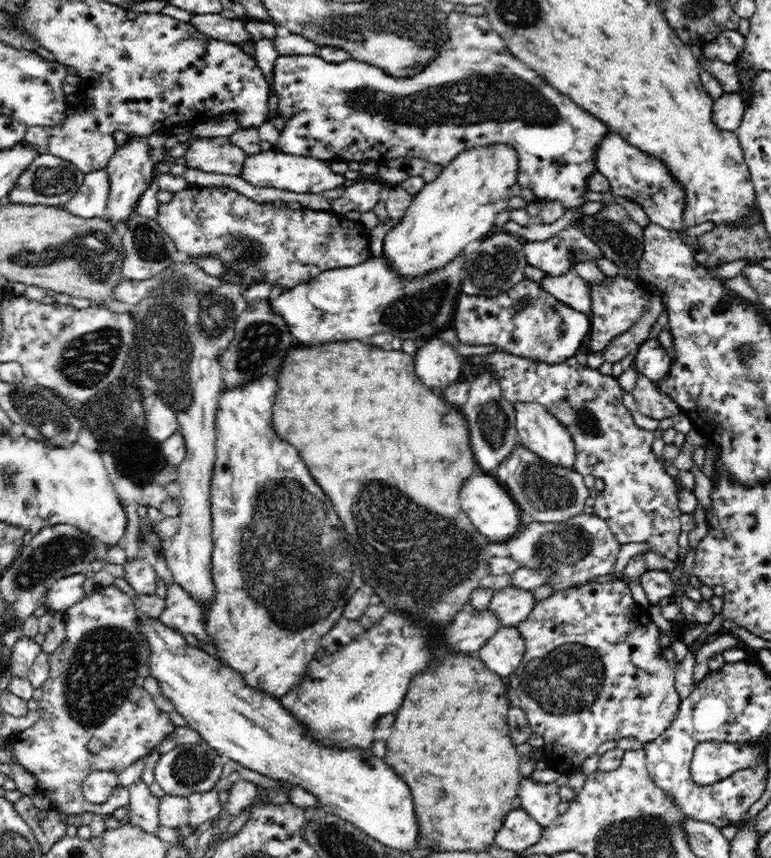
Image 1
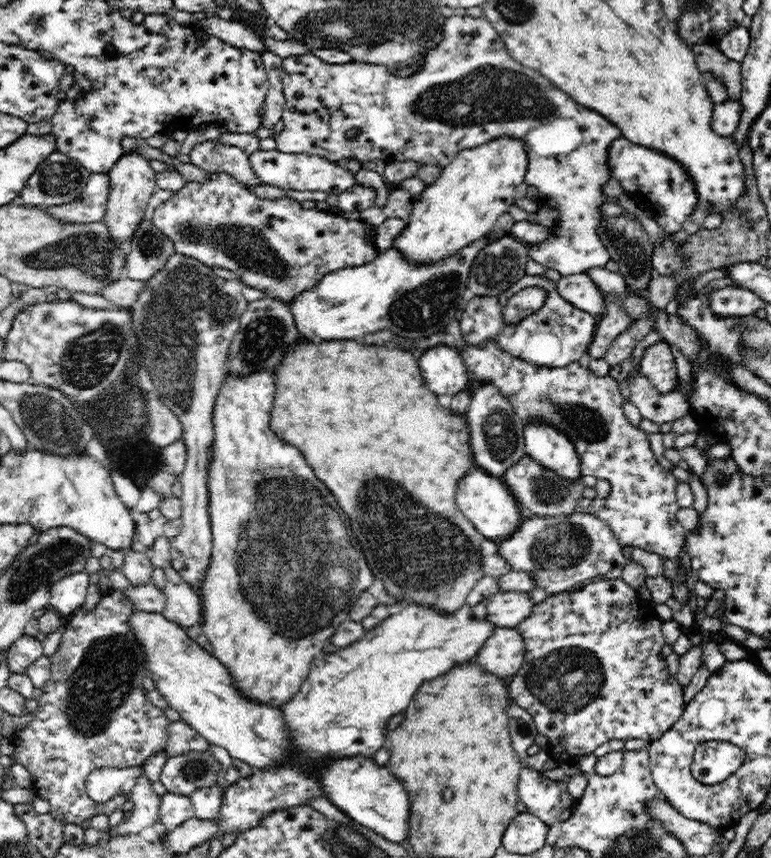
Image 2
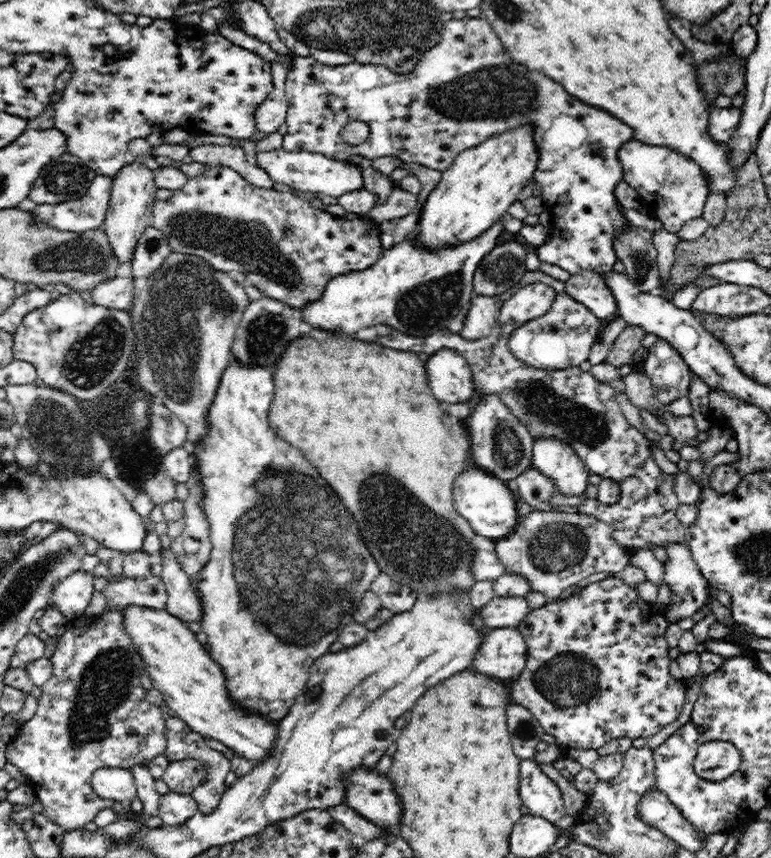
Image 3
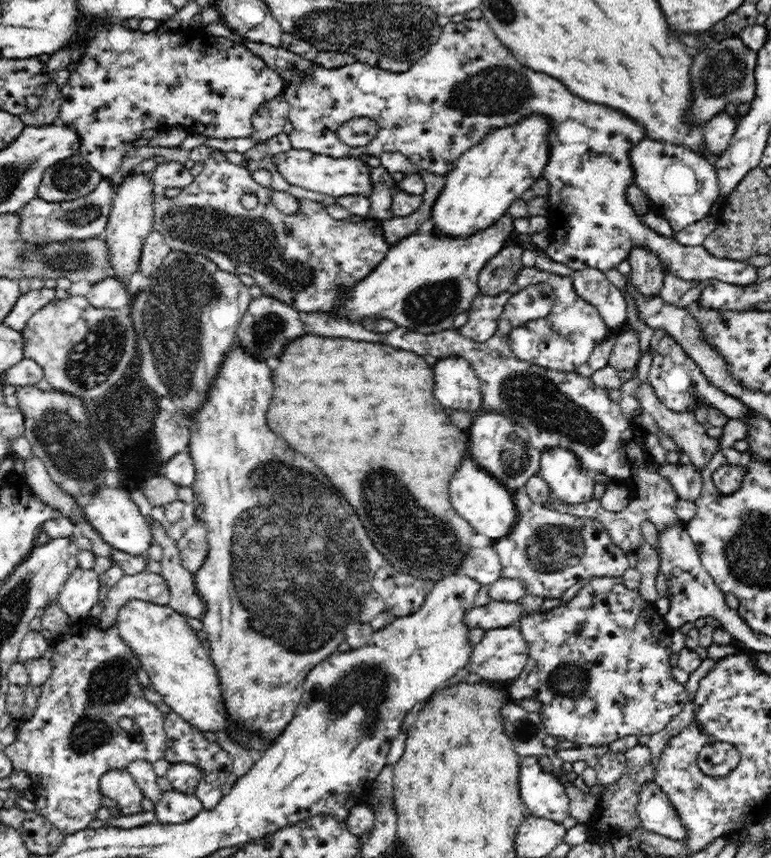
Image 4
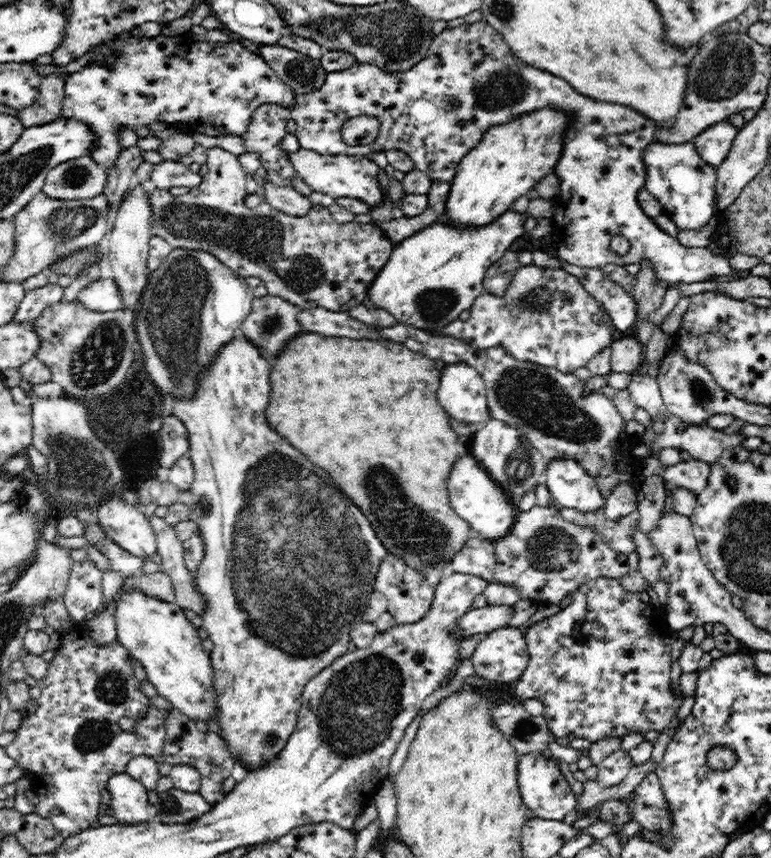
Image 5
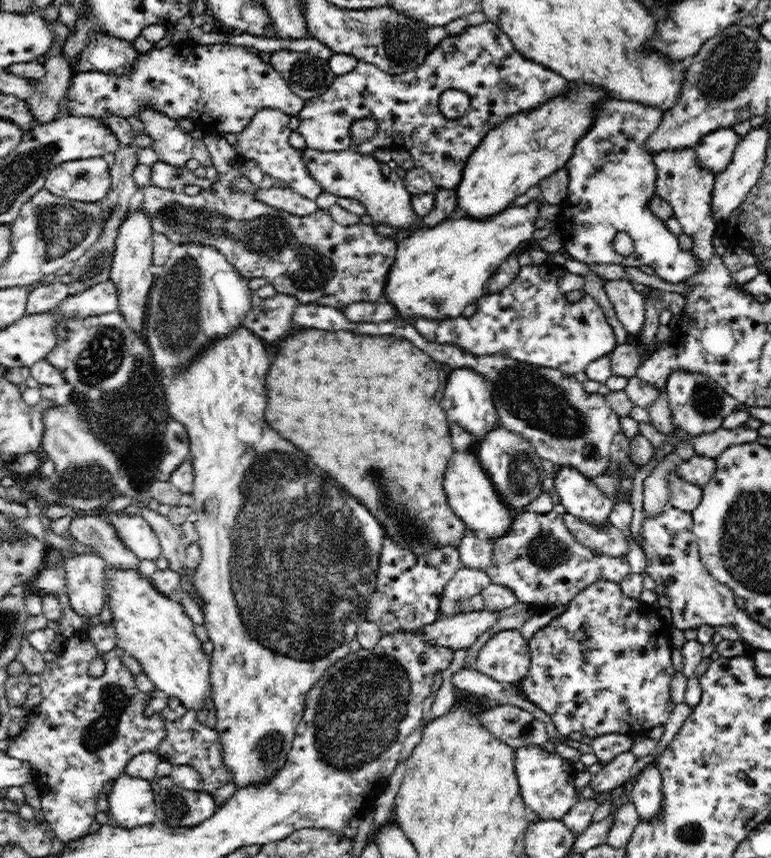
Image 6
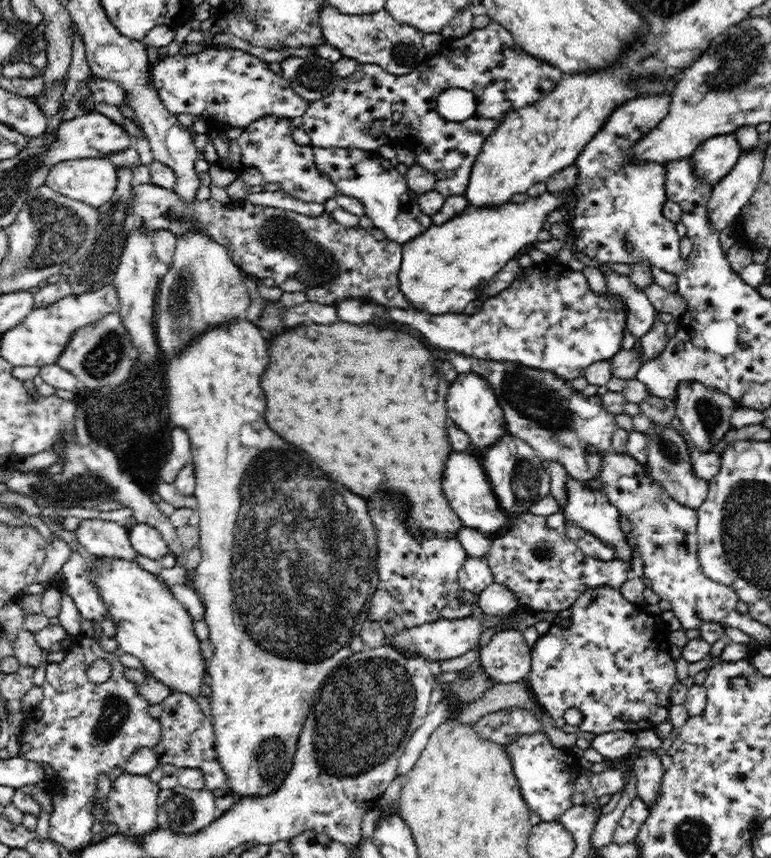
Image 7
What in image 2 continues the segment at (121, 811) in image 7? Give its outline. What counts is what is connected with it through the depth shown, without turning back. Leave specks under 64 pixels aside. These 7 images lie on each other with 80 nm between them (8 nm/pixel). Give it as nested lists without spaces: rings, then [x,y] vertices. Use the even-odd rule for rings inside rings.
[[[143,765],[126,768],[101,768],[93,770],[87,778],[87,793],[94,802],[106,802],[116,794],[127,797],[136,784],[136,778],[143,774]]]

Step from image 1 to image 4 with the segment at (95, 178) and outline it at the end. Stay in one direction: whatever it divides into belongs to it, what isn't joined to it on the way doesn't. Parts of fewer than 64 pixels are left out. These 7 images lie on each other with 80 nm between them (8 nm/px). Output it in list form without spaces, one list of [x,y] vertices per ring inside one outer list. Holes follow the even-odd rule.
[[[107,178],[100,180],[95,189],[92,194],[69,202],[46,202],[36,196],[18,212],[22,241],[32,245],[43,245],[52,241],[106,238],[107,222],[114,204],[114,189]]]

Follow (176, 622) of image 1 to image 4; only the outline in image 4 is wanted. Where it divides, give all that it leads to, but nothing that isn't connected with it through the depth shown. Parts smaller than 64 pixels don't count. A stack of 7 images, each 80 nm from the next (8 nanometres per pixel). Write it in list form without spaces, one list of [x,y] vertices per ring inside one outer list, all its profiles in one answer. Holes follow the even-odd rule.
[[[154,520],[151,526],[154,540],[162,548],[163,556],[161,576],[170,591],[170,606],[180,615],[188,618],[201,619],[205,615],[205,603],[197,593],[193,574],[184,569],[180,551],[176,547],[176,540],[168,537],[166,527]]]

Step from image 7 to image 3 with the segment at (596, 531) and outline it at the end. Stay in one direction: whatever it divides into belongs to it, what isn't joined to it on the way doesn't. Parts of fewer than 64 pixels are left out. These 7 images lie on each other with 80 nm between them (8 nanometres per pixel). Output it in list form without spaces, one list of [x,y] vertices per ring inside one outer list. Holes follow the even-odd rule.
[[[552,438],[533,441],[533,464],[552,480],[556,490],[566,496],[580,496],[586,490],[589,474],[585,464],[570,446]]]

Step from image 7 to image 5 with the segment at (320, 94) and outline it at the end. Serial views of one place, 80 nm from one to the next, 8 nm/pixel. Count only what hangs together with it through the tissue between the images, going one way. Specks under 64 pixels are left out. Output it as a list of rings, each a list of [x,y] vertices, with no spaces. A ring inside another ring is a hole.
[[[257,45],[257,52],[279,78],[296,94],[320,90],[324,86],[326,71],[320,60],[314,60],[299,51],[276,45]]]

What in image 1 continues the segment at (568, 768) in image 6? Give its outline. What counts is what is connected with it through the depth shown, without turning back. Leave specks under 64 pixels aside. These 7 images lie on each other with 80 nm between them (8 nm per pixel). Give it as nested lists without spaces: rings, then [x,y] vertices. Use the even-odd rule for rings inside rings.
[[[529,777],[520,778],[517,796],[520,797],[521,808],[536,820],[542,829],[552,825],[558,814],[559,786],[556,783],[536,783]]]

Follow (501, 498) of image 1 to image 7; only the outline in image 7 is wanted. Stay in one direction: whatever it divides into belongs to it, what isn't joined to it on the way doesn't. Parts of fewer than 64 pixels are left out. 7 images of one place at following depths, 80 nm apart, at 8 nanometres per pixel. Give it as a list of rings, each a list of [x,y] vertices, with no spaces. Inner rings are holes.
[[[454,451],[454,454],[448,458],[448,464],[444,470],[442,488],[449,505],[460,517],[463,526],[479,530],[486,536],[496,532],[502,533],[509,526],[508,516],[500,506],[479,456],[470,451]]]

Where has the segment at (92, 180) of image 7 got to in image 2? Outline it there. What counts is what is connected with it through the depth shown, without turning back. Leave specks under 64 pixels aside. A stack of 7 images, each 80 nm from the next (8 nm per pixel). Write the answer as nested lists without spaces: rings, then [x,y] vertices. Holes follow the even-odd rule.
[[[52,153],[36,167],[35,173],[28,178],[23,193],[19,196],[20,200],[32,207],[40,208],[67,204],[81,196],[91,174],[92,171],[84,168],[76,159],[64,153]]]

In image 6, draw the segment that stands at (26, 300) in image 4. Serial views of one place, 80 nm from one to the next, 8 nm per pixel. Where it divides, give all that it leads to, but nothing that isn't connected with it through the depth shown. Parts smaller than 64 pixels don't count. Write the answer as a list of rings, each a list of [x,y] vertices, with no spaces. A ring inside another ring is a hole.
[[[58,279],[48,285],[38,284],[29,291],[25,314],[42,314],[52,310],[69,294],[69,286]]]

